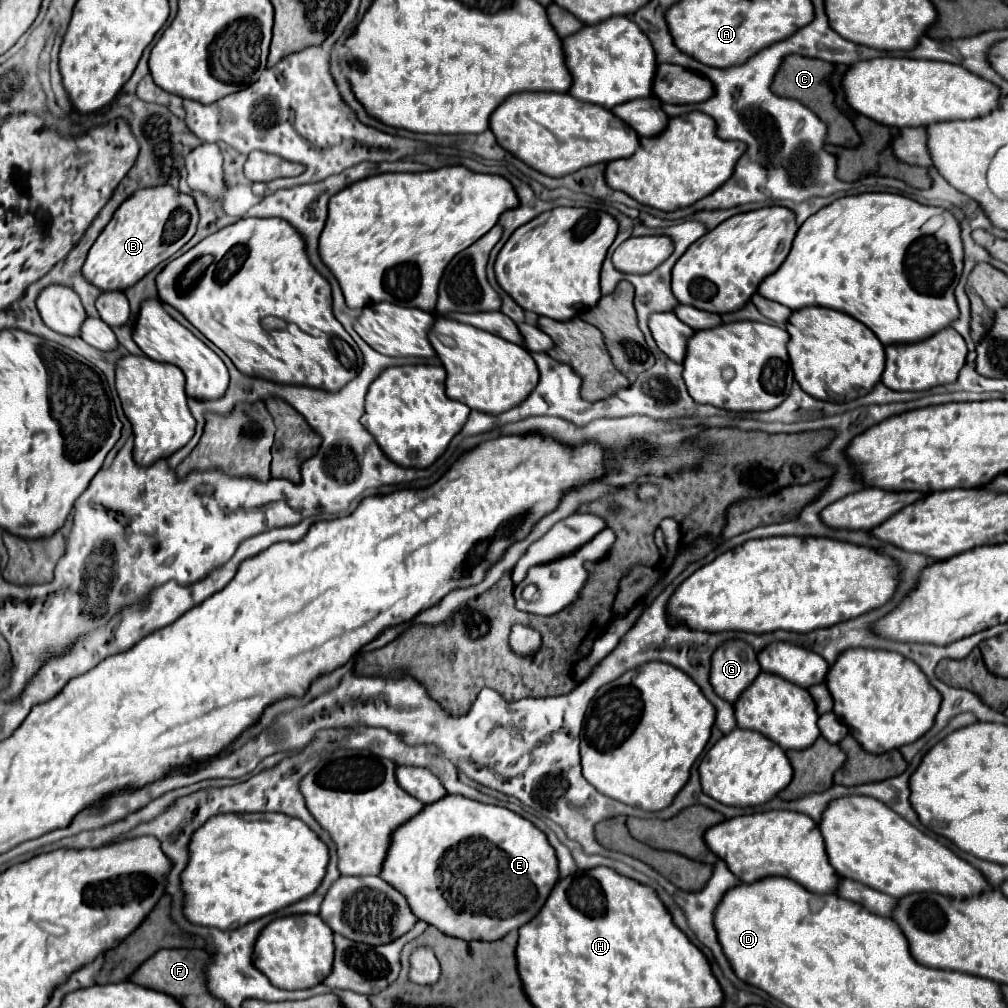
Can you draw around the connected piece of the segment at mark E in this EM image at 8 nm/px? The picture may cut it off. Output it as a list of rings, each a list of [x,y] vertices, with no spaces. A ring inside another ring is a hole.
[[[447,794],[447,796],[443,796],[441,800],[437,800],[429,806],[425,804],[425,808],[417,816],[413,816],[413,820],[407,820],[405,824],[401,824],[401,828],[397,828],[397,832],[393,832],[393,840],[389,844],[389,854],[385,858],[385,864],[383,864],[383,870],[381,870],[379,876],[387,884],[393,884],[405,896],[405,900],[409,900],[409,908],[413,908],[413,914],[419,920],[439,928],[443,934],[453,936],[453,938],[461,938],[461,940],[499,940],[509,930],[517,930],[523,924],[527,924],[539,912],[539,908],[545,904],[553,884],[559,880],[559,870],[557,870],[555,852],[549,846],[545,834],[539,828],[535,828],[529,820],[525,820],[519,814],[515,814],[507,808],[501,808],[501,806],[481,804],[481,802],[475,802],[475,800],[465,798],[465,796]]]

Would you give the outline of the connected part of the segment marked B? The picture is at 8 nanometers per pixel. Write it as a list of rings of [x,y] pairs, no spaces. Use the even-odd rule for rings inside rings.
[[[171,186],[137,190],[121,204],[121,208],[117,208],[111,222],[91,246],[83,264],[83,276],[101,292],[123,292],[189,242],[195,234],[195,226],[197,208],[191,196],[185,196]]]

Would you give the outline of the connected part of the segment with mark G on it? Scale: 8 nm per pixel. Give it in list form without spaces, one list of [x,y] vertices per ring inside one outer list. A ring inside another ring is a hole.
[[[729,640],[725,646],[719,646],[713,652],[711,658],[711,686],[715,690],[715,694],[731,704],[735,704],[743,692],[743,688],[749,688],[749,684],[759,676],[761,668],[757,662],[757,654],[753,652],[753,648],[741,640]]]

